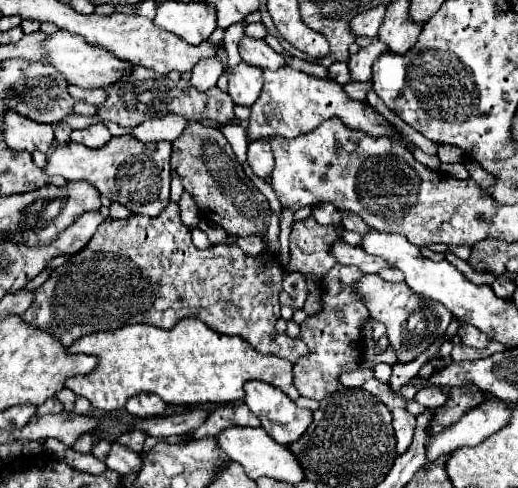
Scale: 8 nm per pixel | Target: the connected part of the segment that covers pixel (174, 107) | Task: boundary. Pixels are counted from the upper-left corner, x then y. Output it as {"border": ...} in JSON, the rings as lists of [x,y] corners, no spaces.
{"border":[[[133,67],[131,73],[125,75],[117,85],[111,85],[107,89],[107,93],[109,93],[107,101],[103,105],[99,105],[99,117],[113,121],[121,127],[137,127],[139,123],[143,123],[147,119],[163,117],[169,113],[181,115],[189,121],[201,121],[207,117],[207,119],[213,119],[221,125],[235,119],[235,113],[233,113],[235,103],[221,89],[213,87],[213,89],[201,93],[201,91],[193,89],[191,85],[187,85],[187,81],[175,83],[175,81],[167,79],[165,75],[153,73],[151,69],[145,69],[145,67]]]}

